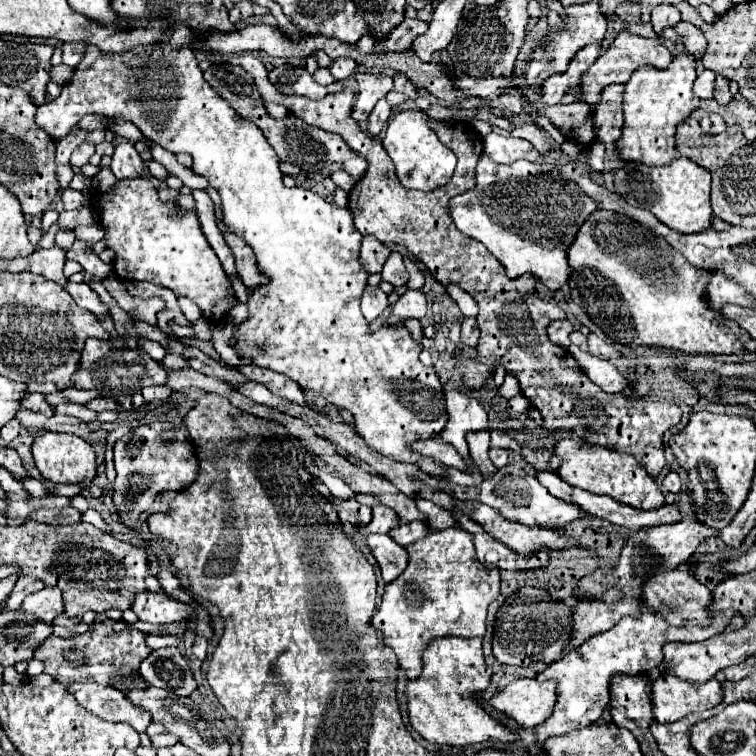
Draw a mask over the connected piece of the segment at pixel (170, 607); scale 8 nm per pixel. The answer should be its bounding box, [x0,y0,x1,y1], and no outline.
[132,592,194,624]

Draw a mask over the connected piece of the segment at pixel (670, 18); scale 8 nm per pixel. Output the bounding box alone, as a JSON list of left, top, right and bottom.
[652,4,680,38]

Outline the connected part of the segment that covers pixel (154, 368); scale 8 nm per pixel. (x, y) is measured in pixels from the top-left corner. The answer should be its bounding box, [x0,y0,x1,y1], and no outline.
[72,334,168,398]

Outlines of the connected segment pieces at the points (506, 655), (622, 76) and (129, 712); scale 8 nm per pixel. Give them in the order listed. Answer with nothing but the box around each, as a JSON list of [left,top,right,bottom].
[[492,588,572,666],[582,30,672,108],[68,682,152,734]]

